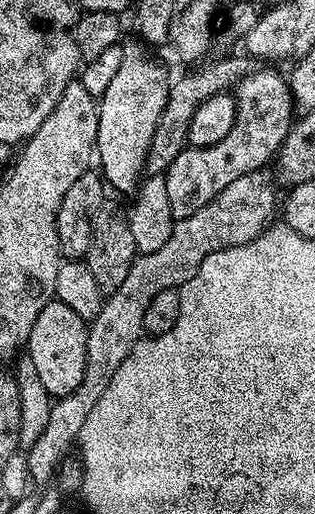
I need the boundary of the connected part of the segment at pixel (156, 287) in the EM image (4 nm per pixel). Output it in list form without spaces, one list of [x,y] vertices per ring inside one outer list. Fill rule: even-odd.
[[[257,169],[235,179],[235,183],[223,187],[223,191],[219,191],[219,195],[215,195],[207,207],[199,207],[195,215],[180,218],[174,224],[171,239],[167,239],[159,251],[142,253],[131,263],[131,271],[127,271],[119,291],[108,294],[99,315],[88,322],[87,363],[83,367],[83,379],[79,387],[75,387],[71,395],[54,400],[43,431],[28,446],[25,465],[35,484],[45,487],[54,480],[62,458],[70,452],[72,443],[74,446],[80,438],[83,423],[87,423],[87,415],[91,415],[91,407],[95,407],[103,391],[107,391],[115,371],[119,371],[119,363],[123,363],[123,359],[127,359],[138,341],[142,340],[145,333],[143,315],[151,299],[155,299],[159,291],[186,285],[195,271],[203,267],[203,259],[207,259],[207,255],[247,243],[269,228],[274,220],[273,212],[279,209],[279,197],[277,201],[277,189],[273,181],[274,174],[265,169]]]

